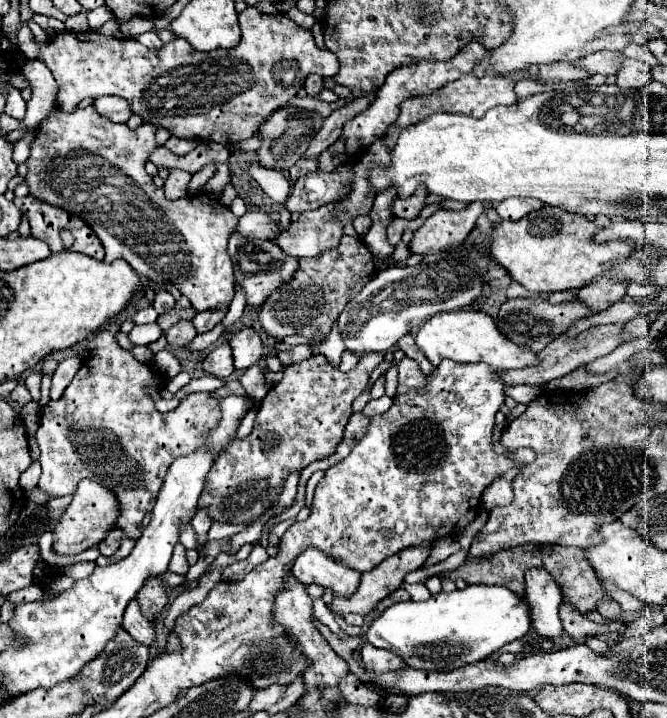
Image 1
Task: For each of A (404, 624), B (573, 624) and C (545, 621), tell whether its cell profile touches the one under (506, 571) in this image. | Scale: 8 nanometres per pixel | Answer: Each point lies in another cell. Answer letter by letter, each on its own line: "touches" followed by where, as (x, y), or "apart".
A: touches (498, 584)
B: touches (573, 605)
C: touches (549, 573)

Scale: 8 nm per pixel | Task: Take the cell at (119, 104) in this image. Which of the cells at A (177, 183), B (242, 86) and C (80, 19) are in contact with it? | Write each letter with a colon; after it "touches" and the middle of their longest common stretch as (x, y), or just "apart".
A: apart
B: touches (118, 96)
C: apart

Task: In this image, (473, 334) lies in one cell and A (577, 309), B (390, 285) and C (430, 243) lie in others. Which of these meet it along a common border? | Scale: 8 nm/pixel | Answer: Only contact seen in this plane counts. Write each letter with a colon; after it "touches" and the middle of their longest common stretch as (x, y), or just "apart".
A: touches (512, 341)
B: touches (445, 312)
C: apart

